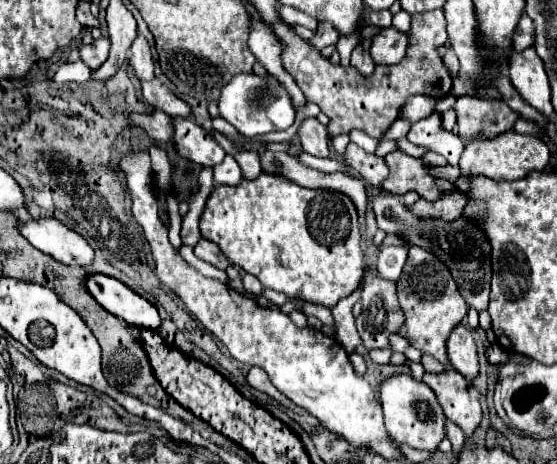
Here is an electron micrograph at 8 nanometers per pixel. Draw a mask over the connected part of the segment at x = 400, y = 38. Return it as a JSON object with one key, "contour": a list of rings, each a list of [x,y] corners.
{"contour":[[[388,27],[372,37],[370,55],[372,55],[374,63],[394,65],[404,59],[406,49],[408,49],[408,35],[394,27]]]}

